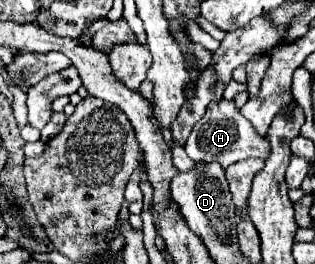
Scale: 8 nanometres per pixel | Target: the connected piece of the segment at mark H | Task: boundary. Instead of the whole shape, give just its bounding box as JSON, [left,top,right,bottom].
[186,100,268,168]

